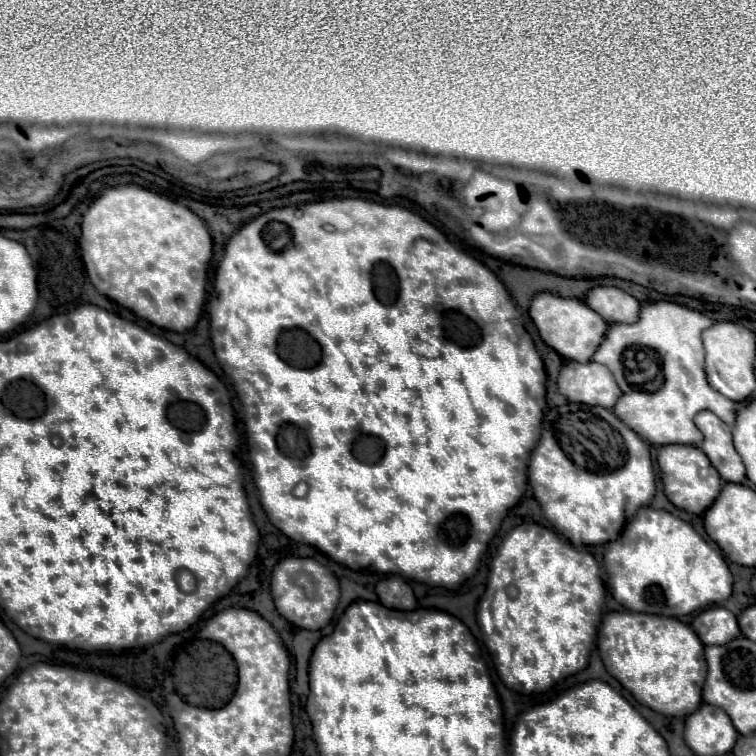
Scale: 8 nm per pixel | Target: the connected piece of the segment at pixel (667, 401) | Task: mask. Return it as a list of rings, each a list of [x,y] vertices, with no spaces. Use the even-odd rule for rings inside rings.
[[[659,300],[649,302],[641,306],[639,320],[633,324],[611,324],[605,340],[601,342],[599,350],[593,354],[593,360],[607,366],[611,374],[615,376],[617,386],[621,388],[621,398],[617,400],[613,414],[631,426],[643,440],[649,440],[651,444],[691,444],[701,446],[701,432],[693,424],[693,418],[701,410],[709,410],[717,414],[723,422],[729,426],[735,424],[735,402],[729,398],[723,398],[723,394],[715,392],[703,372],[703,344],[701,344],[701,332],[711,326],[713,320],[703,316],[697,310],[691,310],[687,306]],[[629,346],[651,346],[653,350],[671,350],[671,362],[663,362],[663,374],[665,382],[657,392],[641,392],[635,390],[625,380],[625,366],[621,362],[621,350]]]

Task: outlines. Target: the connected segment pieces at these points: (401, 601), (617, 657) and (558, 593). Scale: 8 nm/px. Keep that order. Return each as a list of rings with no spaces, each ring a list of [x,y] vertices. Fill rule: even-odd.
[[[389,576],[377,582],[375,592],[379,596],[379,602],[387,608],[395,608],[395,610],[415,610],[417,608],[413,590],[401,576]]]
[[[607,612],[603,616],[597,648],[603,658],[607,672],[621,682],[625,690],[629,690],[639,704],[653,708],[665,716],[679,716],[685,718],[687,714],[695,712],[701,704],[701,690],[707,676],[707,664],[703,656],[703,644],[695,638],[691,626],[683,624],[677,618],[657,616],[657,614],[637,614],[637,612]]]
[[[523,522],[517,528],[513,528],[501,542],[499,552],[491,563],[491,574],[486,584],[485,592],[479,602],[478,623],[485,634],[485,646],[491,652],[491,658],[495,662],[495,668],[499,672],[499,678],[503,680],[503,684],[515,692],[525,692],[525,694],[533,694],[533,692],[547,692],[557,680],[567,678],[571,674],[577,674],[581,670],[587,668],[589,662],[589,652],[597,634],[597,626],[599,626],[602,617],[602,607],[606,594],[606,586],[599,576],[599,566],[595,562],[593,555],[587,550],[577,549],[567,542],[565,538],[561,538],[559,534],[555,534],[553,530],[535,524],[535,522]]]

